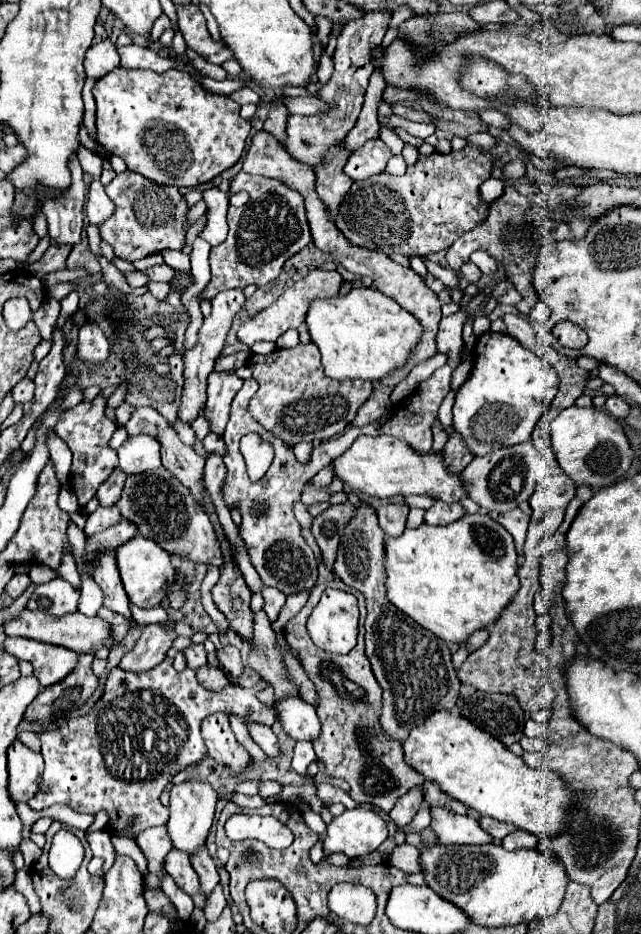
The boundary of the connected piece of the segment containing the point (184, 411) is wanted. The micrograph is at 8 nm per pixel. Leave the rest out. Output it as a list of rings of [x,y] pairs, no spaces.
[[[223,290],[221,294],[215,296],[213,302],[213,312],[209,318],[205,318],[201,330],[199,330],[199,340],[197,346],[189,352],[183,354],[185,360],[185,388],[183,388],[183,398],[181,398],[181,410],[179,410],[179,420],[191,424],[199,412],[199,408],[205,404],[205,388],[207,388],[207,376],[213,372],[213,362],[221,354],[223,344],[227,340],[227,332],[231,330],[235,314],[243,308],[245,296],[243,290]]]

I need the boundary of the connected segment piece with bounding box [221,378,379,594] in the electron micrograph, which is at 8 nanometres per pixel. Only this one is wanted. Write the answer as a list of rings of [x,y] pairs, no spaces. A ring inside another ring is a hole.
[[[249,378],[249,380],[243,384],[243,388],[237,392],[237,396],[233,398],[233,404],[231,404],[231,418],[229,418],[227,428],[225,428],[225,434],[223,434],[223,440],[225,440],[225,444],[227,444],[227,450],[225,450],[225,456],[223,456],[223,462],[225,462],[225,466],[227,466],[227,478],[225,478],[225,484],[223,484],[223,488],[221,488],[221,492],[223,492],[221,496],[223,496],[223,500],[225,500],[227,506],[239,506],[239,512],[241,512],[241,516],[243,516],[243,522],[241,522],[239,530],[241,530],[243,540],[247,542],[247,550],[249,550],[251,562],[253,562],[255,570],[259,572],[261,580],[265,582],[265,586],[279,588],[279,590],[285,592],[285,594],[301,592],[301,590],[307,590],[307,588],[313,588],[313,586],[315,586],[315,580],[317,580],[317,566],[315,566],[313,550],[307,546],[307,542],[305,542],[303,536],[301,536],[301,526],[299,526],[299,522],[297,522],[297,518],[295,518],[295,514],[293,514],[293,506],[295,506],[295,502],[301,500],[301,490],[303,490],[303,486],[305,486],[323,466],[327,466],[327,464],[331,462],[331,458],[337,458],[339,454],[343,454],[343,450],[347,450],[347,448],[357,440],[357,436],[361,436],[361,434],[377,436],[377,434],[379,434],[379,432],[377,432],[377,430],[379,430],[379,422],[367,424],[367,426],[363,426],[363,428],[349,426],[339,438],[329,440],[329,442],[325,442],[325,444],[313,448],[311,460],[303,464],[303,462],[299,462],[299,460],[295,458],[291,446],[287,446],[281,438],[277,438],[273,433],[265,430],[265,428],[263,428],[259,422],[255,422],[255,420],[251,418],[251,414],[247,412],[247,404],[249,404],[249,400],[253,398],[255,392],[257,392],[257,382],[255,382],[253,378]],[[247,432],[257,432],[257,434],[261,434],[265,440],[273,442],[274,449],[277,450],[277,452],[274,452],[271,468],[269,468],[267,474],[265,474],[261,480],[257,480],[257,482],[251,482],[251,480],[249,480],[249,474],[247,474],[247,468],[245,468],[245,460],[243,460],[243,456],[241,456],[241,452],[239,452],[239,440],[241,440]],[[255,502],[267,502],[267,504],[269,504],[269,510],[267,510],[265,516],[249,516],[249,510],[251,510],[251,506],[253,506]]]

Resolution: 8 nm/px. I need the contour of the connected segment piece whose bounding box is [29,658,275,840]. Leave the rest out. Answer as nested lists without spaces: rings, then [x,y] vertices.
[[[165,658],[161,666],[155,666],[153,670],[137,676],[119,668],[111,670],[105,692],[91,712],[73,718],[67,722],[67,726],[63,726],[63,730],[45,732],[39,736],[45,770],[41,776],[39,794],[29,802],[29,806],[33,810],[43,810],[61,802],[83,814],[97,814],[105,810],[109,814],[107,830],[129,840],[135,840],[145,828],[167,824],[169,810],[159,802],[159,796],[181,768],[187,768],[191,762],[205,758],[205,742],[199,736],[199,724],[203,718],[215,712],[225,712],[229,716],[235,714],[245,724],[255,722],[269,726],[275,722],[275,710],[261,704],[253,688],[249,690],[241,686],[227,686],[221,692],[211,692],[197,682],[193,670],[185,668],[183,672],[177,672],[169,658]]]

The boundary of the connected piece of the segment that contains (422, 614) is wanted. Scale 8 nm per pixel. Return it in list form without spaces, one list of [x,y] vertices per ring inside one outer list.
[[[467,514],[449,526],[421,524],[415,530],[405,528],[401,538],[385,542],[385,572],[387,572],[387,598],[415,618],[423,628],[431,630],[445,642],[463,644],[477,630],[491,628],[503,610],[519,592],[517,552],[511,534],[491,520],[487,514]]]

